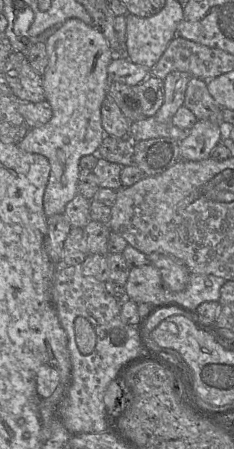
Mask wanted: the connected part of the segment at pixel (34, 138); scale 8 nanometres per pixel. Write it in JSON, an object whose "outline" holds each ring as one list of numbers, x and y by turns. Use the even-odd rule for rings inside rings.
{"outline":[[70,18,59,26,46,41,48,65,43,74,45,100,51,105,53,115,44,125,30,128,18,144,29,153,45,156,50,164,50,175,43,197,45,215,49,218,65,211,65,207,78,194,79,162,83,156,96,154,105,137,102,126,101,105,108,93,108,65,115,57,104,35,93,25,88,25,78,18]]}

